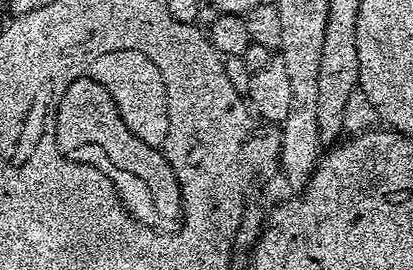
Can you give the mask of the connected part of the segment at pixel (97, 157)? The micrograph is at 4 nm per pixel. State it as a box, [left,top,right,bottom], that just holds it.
[50,73,186,211]

